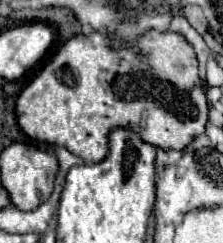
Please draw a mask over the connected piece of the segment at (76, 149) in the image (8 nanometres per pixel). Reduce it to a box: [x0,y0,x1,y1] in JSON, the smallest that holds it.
[17,31,207,163]

